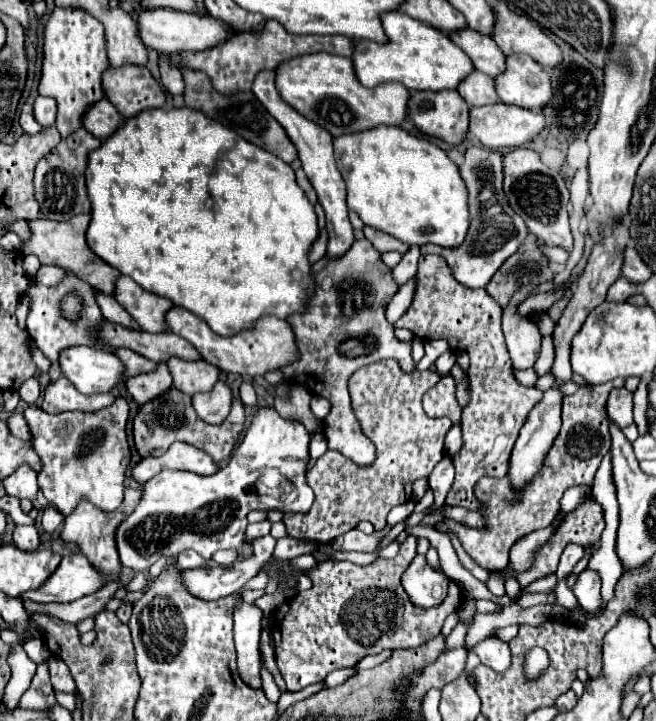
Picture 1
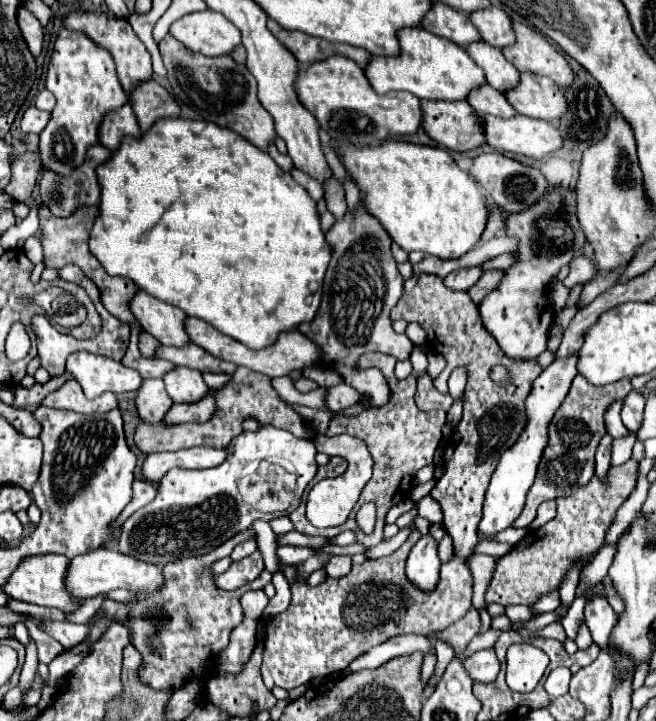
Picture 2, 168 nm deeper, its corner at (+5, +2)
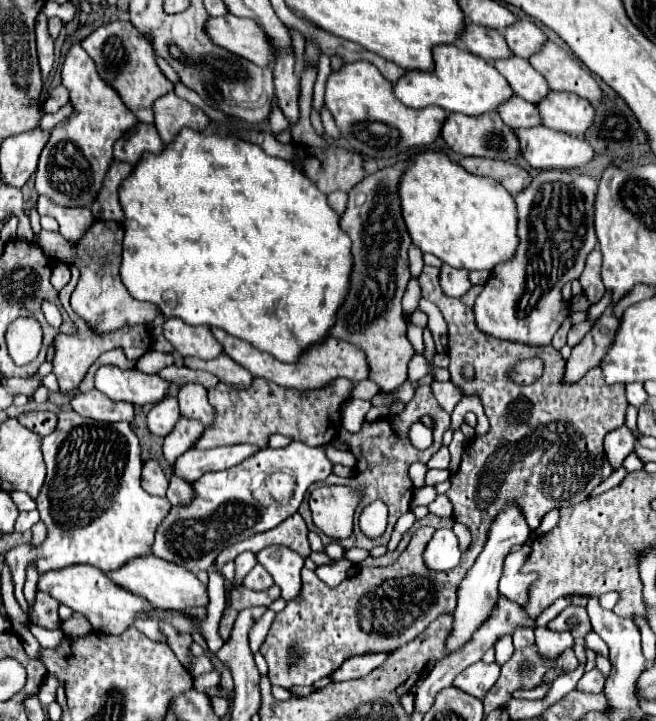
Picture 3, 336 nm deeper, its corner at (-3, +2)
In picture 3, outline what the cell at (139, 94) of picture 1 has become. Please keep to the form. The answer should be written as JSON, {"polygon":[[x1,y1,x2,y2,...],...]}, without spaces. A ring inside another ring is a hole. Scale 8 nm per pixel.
{"polygon":[[170,92,154,102,154,126,164,144,170,144,182,128,206,132,210,128,210,118,200,108]]}

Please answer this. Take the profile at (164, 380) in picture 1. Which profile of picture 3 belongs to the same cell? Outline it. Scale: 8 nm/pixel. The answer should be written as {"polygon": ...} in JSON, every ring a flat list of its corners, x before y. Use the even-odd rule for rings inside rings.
{"polygon":[[166,396,164,402,158,402,148,412,148,428,154,436,166,436,172,432,176,422,180,420,180,410,176,406,174,396]]}

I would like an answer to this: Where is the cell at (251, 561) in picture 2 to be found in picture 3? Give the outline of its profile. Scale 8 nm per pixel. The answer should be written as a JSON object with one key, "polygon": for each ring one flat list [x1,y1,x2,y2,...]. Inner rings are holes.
{"polygon":[[256,564,256,566,250,570,250,574,244,578,244,586,250,588,250,590,268,590,272,584,274,584,274,582,272,582,270,574,268,574,260,564]]}

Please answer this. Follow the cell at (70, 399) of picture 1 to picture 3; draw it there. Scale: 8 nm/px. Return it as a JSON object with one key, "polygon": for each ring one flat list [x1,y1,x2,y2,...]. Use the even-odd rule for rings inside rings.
{"polygon":[[90,390,86,394,76,394,70,400,70,406,86,418,102,420,102,422,132,422,134,420,134,406,128,402,110,402,100,390]]}

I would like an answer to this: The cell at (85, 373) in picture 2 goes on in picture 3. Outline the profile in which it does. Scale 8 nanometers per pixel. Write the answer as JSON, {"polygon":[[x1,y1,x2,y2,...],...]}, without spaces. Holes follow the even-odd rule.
{"polygon":[[100,366,96,372,96,388,112,402,144,406,158,404,168,394,170,384,156,374,148,376,136,368,120,370,118,366]]}

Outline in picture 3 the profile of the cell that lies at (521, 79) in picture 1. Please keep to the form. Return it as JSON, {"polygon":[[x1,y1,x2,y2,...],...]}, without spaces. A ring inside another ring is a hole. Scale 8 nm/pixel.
{"polygon":[[550,92,540,104,540,114,544,126,566,132,572,136,582,136,588,126,592,126,594,106,570,92]]}

